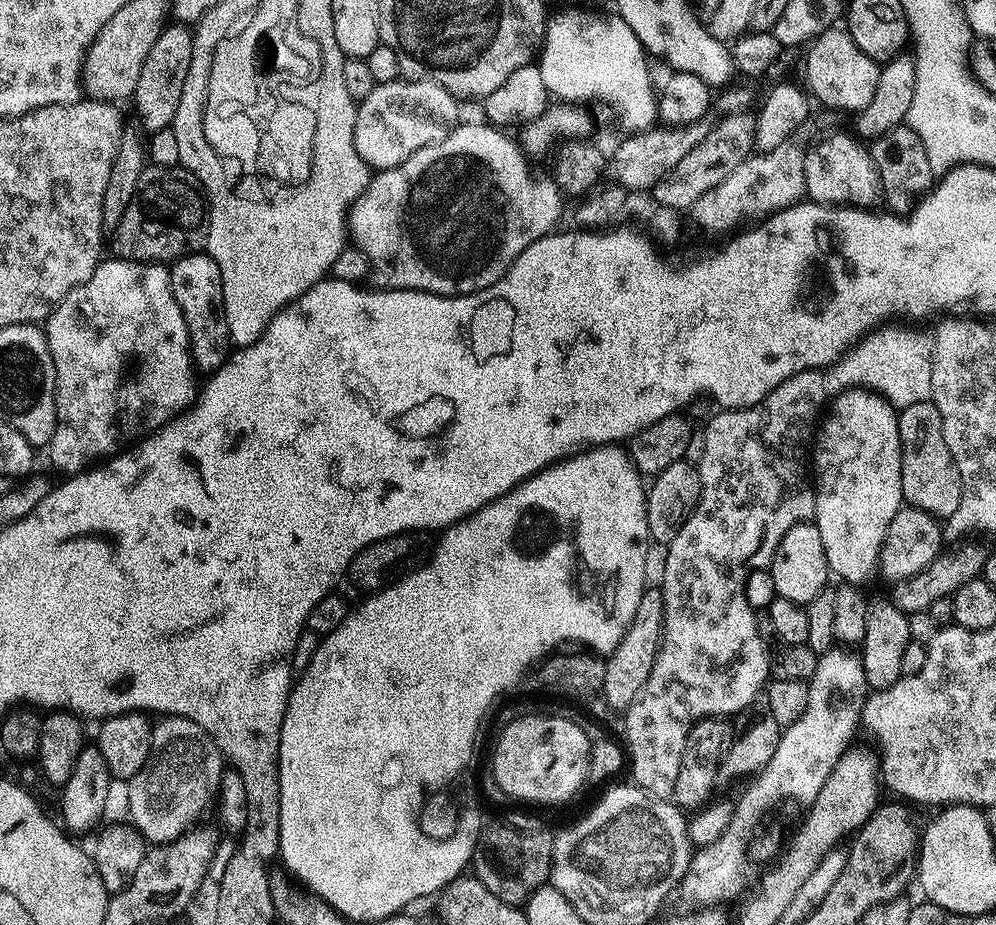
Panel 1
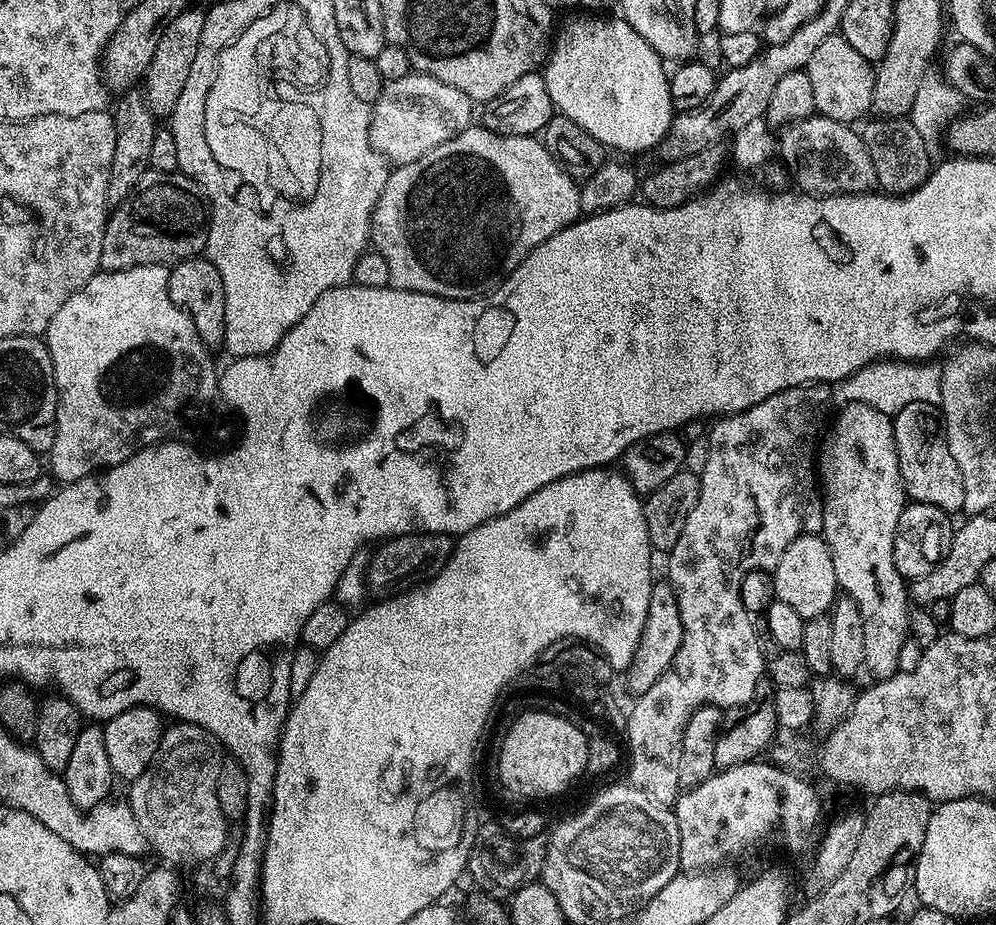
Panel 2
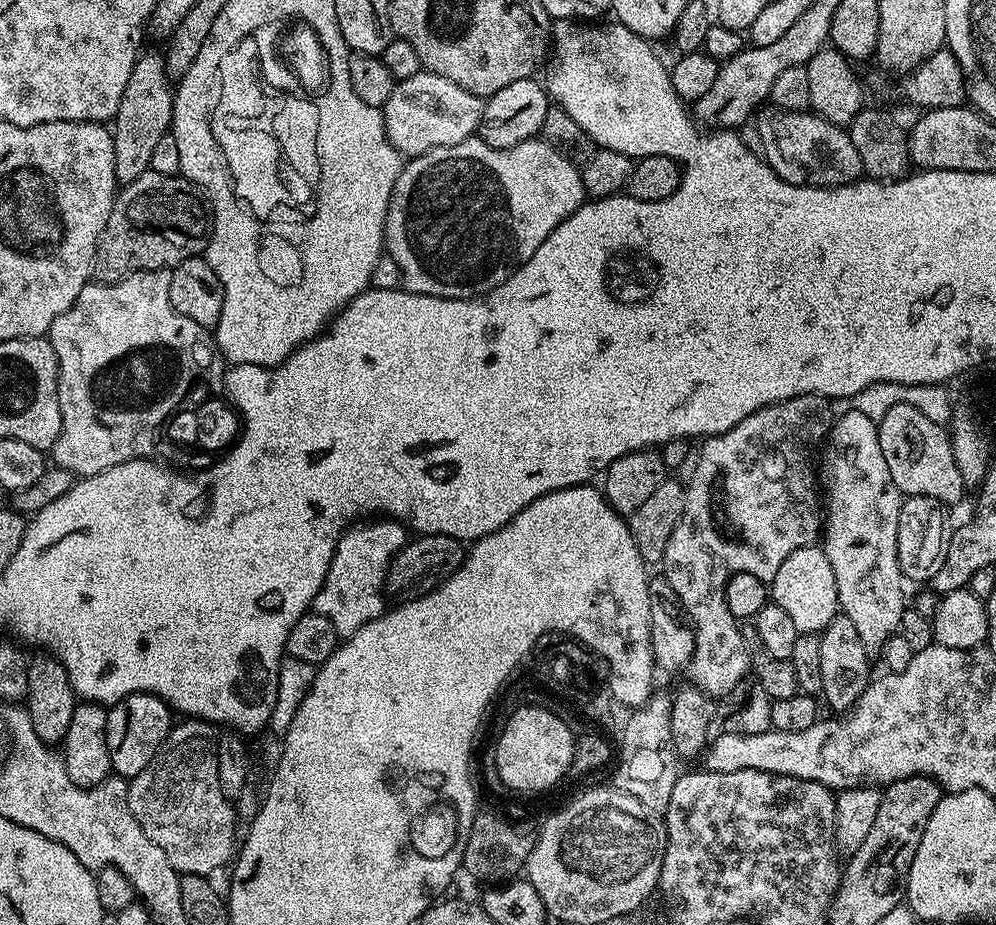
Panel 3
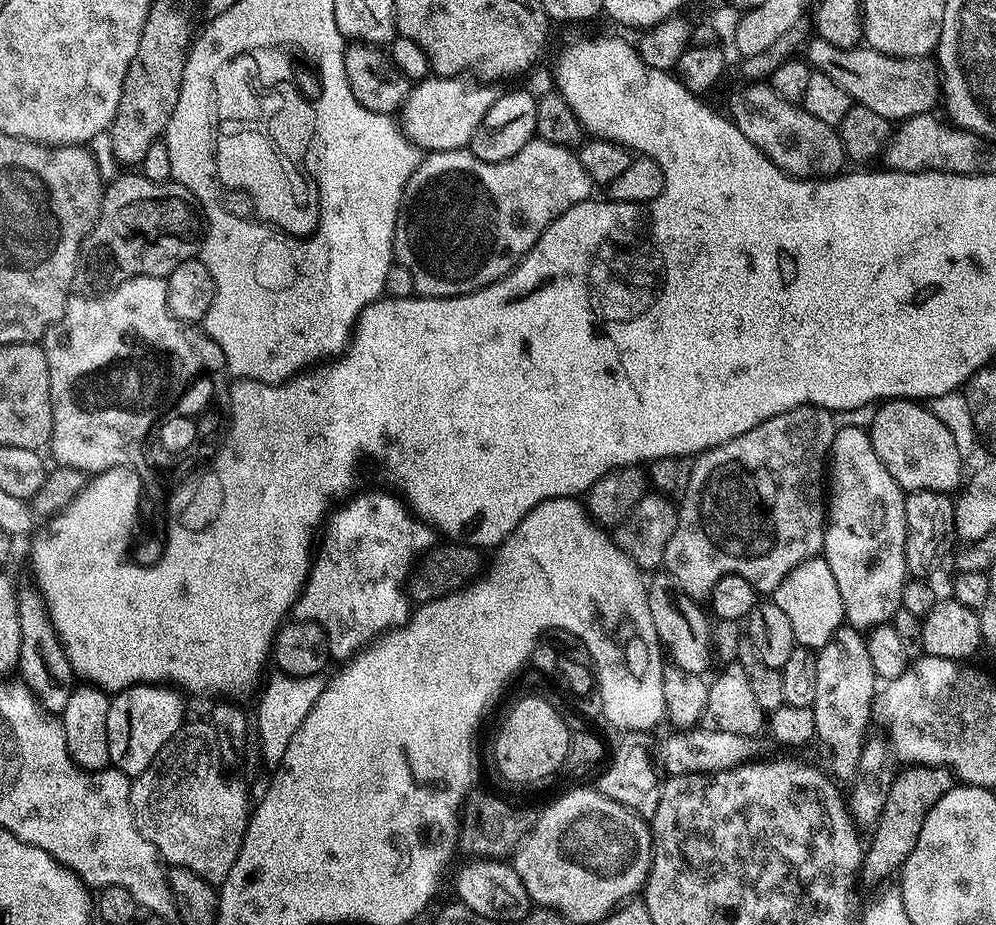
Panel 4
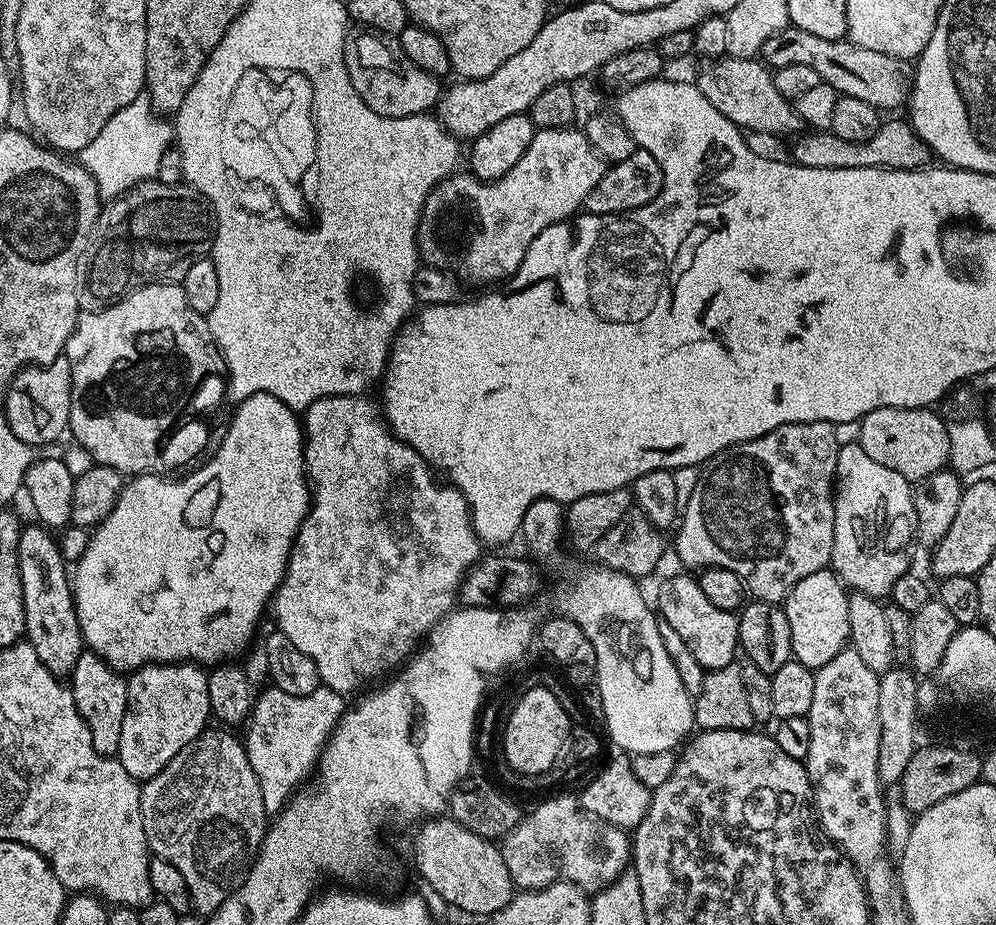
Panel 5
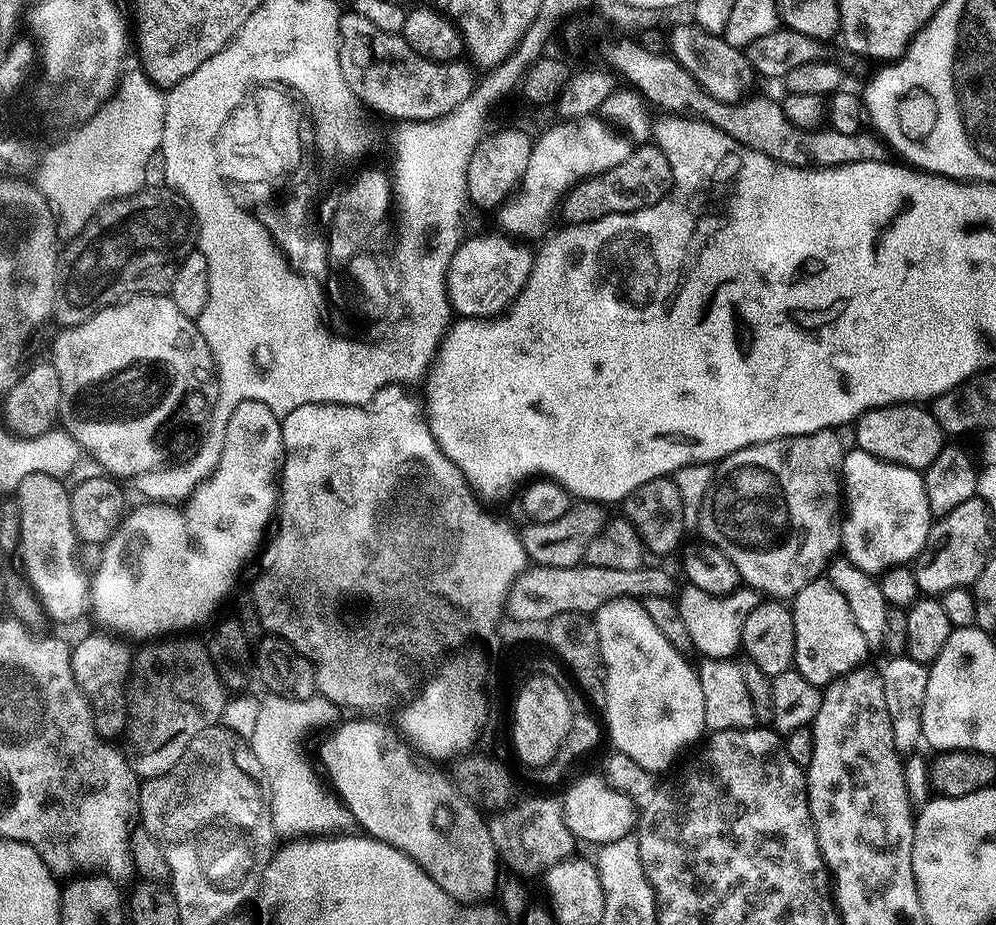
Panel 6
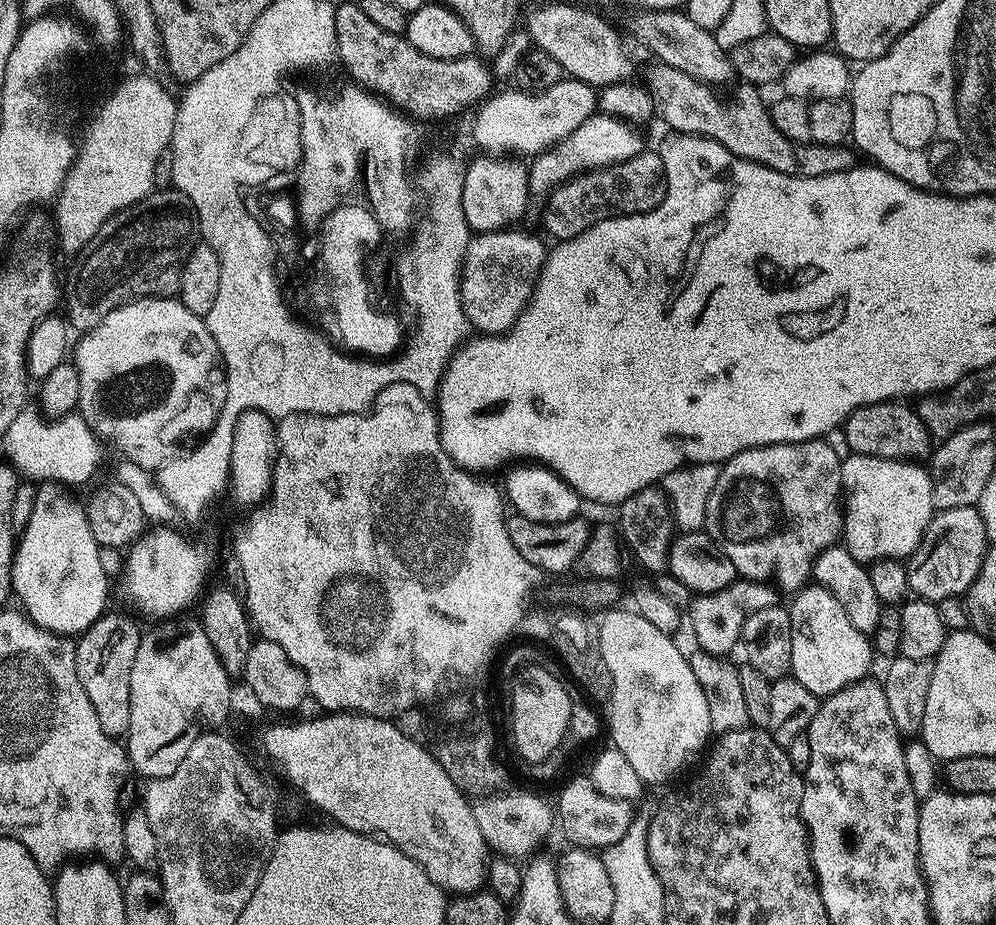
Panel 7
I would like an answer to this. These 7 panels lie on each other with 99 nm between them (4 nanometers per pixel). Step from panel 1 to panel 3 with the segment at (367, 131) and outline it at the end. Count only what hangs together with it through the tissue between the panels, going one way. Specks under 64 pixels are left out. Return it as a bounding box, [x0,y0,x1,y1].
[382,70,482,158]

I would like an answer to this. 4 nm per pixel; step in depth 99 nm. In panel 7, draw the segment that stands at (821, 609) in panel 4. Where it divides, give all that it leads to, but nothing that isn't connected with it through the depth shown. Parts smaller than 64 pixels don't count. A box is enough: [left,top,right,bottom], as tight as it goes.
[787,586,874,698]

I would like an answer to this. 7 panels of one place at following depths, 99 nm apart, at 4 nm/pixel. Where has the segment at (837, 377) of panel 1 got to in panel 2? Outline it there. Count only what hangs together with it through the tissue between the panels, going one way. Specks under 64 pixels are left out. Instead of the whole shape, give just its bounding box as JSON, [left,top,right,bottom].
[830,358,943,416]

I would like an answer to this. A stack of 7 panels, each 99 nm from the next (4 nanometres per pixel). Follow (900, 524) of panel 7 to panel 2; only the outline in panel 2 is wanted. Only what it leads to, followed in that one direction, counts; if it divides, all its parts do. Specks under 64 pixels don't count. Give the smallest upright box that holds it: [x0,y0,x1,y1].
[818,404,910,680]

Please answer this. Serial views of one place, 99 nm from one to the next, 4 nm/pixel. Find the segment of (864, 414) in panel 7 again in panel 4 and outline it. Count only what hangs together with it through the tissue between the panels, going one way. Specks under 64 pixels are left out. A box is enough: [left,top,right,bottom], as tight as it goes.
[867,400,964,494]

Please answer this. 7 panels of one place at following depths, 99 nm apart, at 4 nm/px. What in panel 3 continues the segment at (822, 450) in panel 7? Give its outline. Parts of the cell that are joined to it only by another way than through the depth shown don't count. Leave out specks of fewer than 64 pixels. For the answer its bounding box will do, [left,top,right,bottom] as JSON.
[662,394,830,698]

